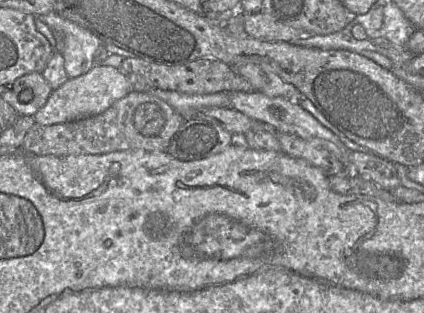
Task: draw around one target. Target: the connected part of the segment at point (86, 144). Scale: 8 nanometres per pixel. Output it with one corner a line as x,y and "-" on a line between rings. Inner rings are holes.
130,91
104,112
84,119
42,126
34,124
22,147
38,156
107,154
123,150
165,151
185,118
163,100
144,92

